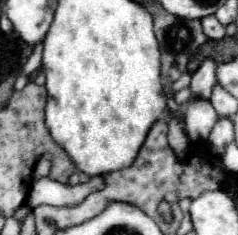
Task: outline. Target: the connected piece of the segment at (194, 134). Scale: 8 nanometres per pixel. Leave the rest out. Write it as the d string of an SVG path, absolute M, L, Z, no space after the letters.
M200 98L188 100L184 122L186 122L186 134L192 142L208 140L208 134L212 132L216 120L218 114L208 100L200 100Z

